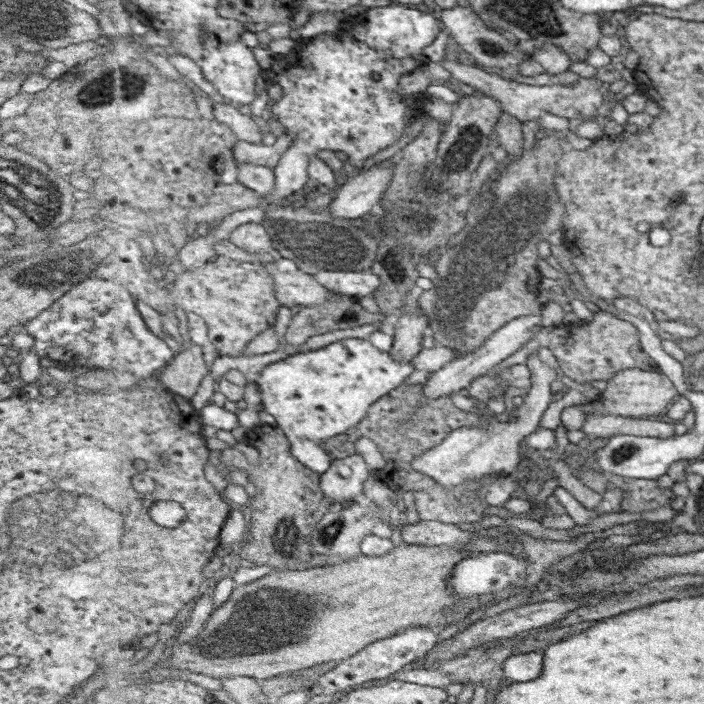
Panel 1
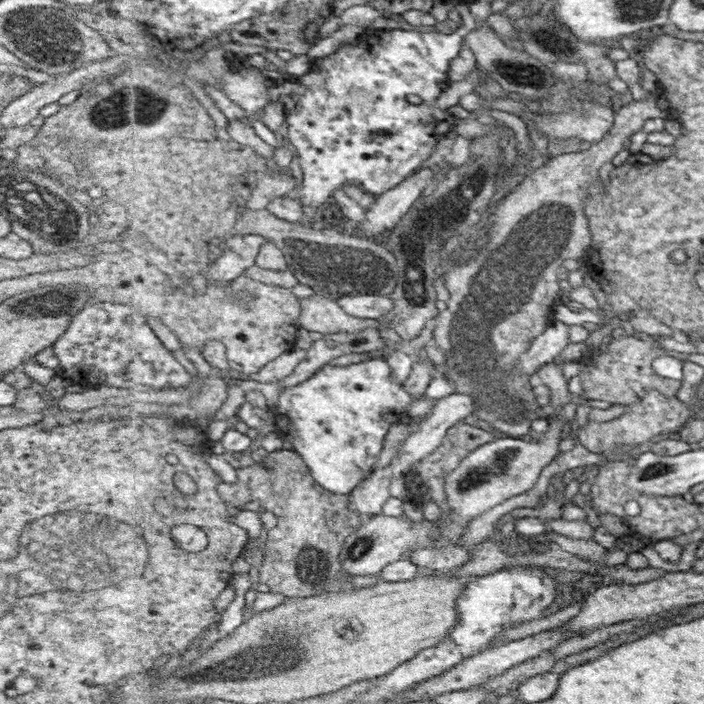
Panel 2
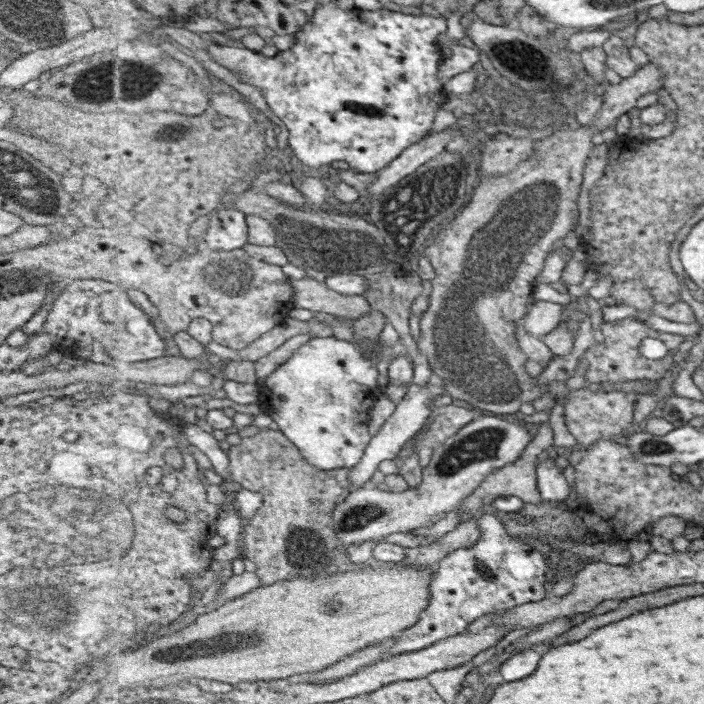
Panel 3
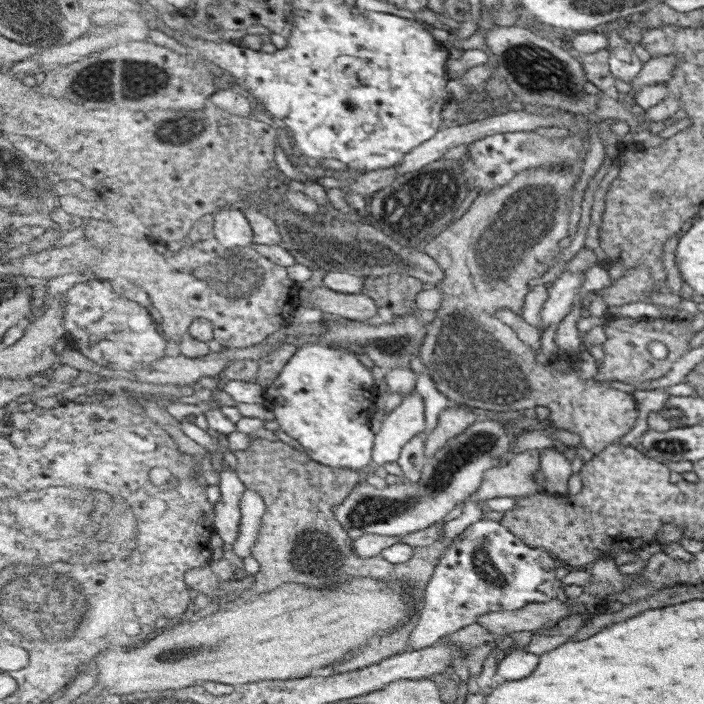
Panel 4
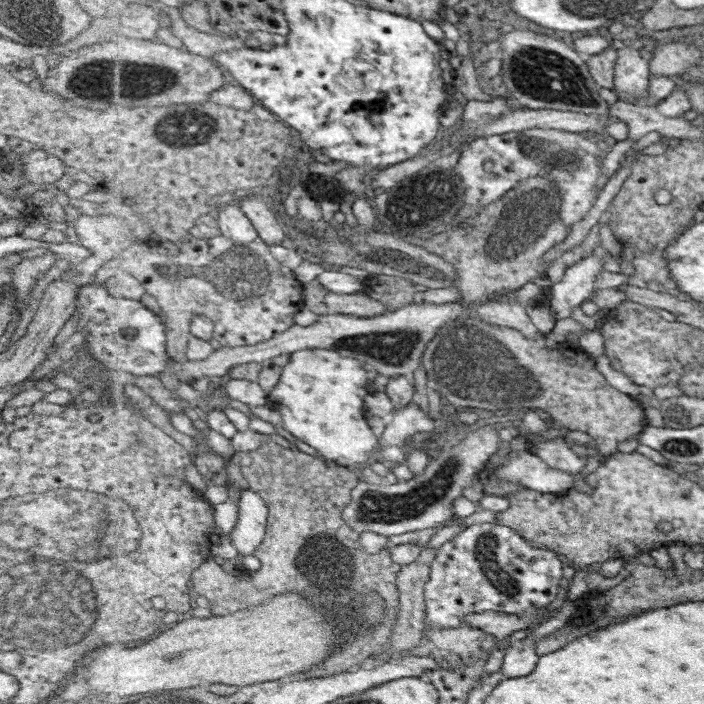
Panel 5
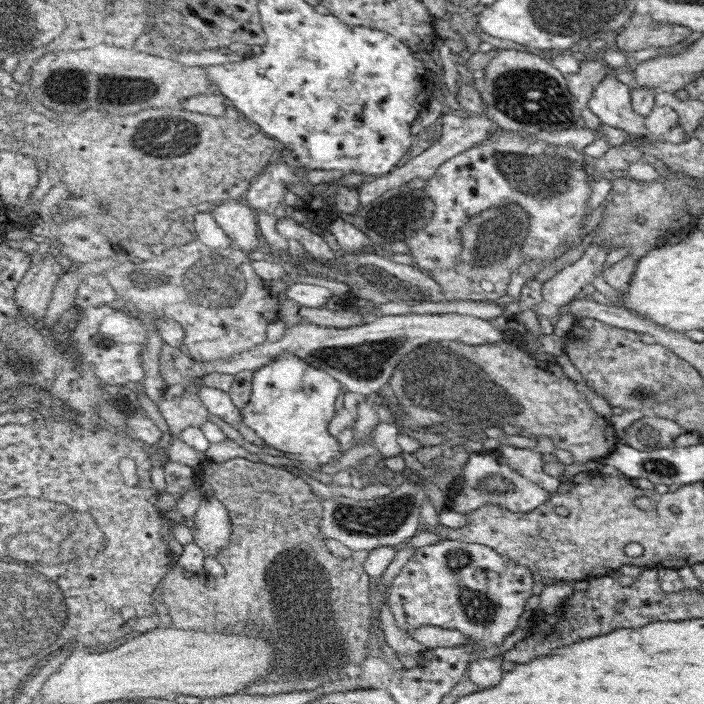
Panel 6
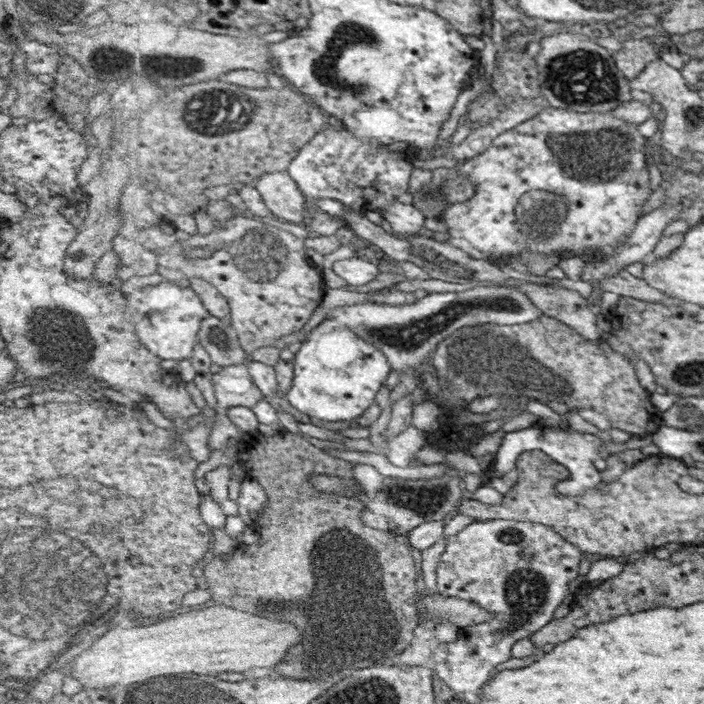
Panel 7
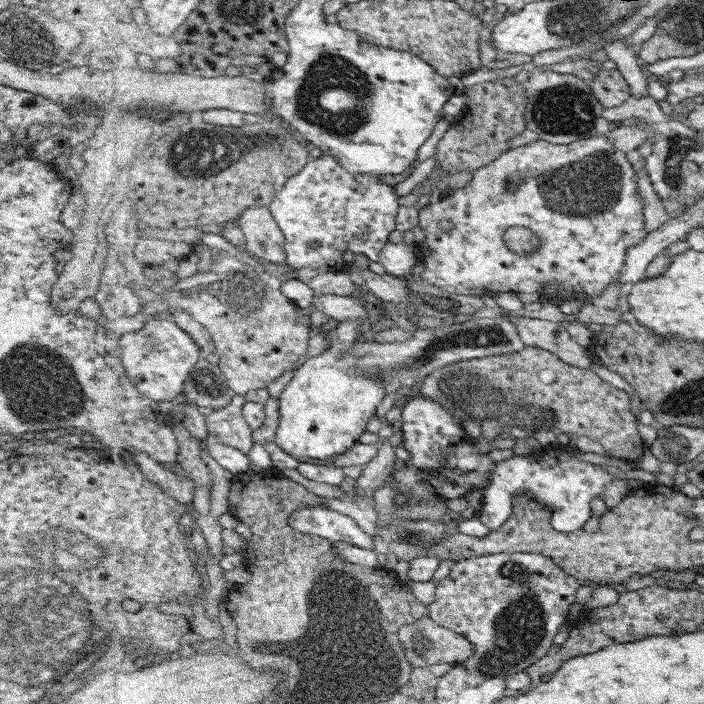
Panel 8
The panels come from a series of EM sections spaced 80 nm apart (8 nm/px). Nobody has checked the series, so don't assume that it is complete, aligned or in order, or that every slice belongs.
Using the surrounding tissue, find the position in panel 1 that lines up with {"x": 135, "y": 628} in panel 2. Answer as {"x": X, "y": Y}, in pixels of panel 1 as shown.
{"x": 117, "y": 604}

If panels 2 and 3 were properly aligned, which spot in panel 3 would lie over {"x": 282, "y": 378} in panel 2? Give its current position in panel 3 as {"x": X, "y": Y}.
{"x": 266, "y": 355}

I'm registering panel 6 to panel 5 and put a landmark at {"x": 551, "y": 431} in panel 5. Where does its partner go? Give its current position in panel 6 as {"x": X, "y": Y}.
{"x": 519, "y": 448}

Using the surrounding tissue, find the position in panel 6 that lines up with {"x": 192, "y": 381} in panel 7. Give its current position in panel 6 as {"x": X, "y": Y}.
{"x": 150, "y": 406}

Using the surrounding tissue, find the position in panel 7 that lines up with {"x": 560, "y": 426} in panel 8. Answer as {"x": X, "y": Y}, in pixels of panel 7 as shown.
{"x": 573, "y": 395}

